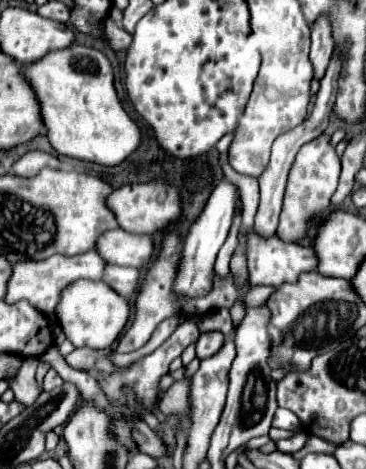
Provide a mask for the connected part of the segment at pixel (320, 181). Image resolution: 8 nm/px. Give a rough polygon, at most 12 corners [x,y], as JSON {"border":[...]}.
{"border":[[326,135],[298,151],[280,239],[308,237],[328,211],[340,159]]}

